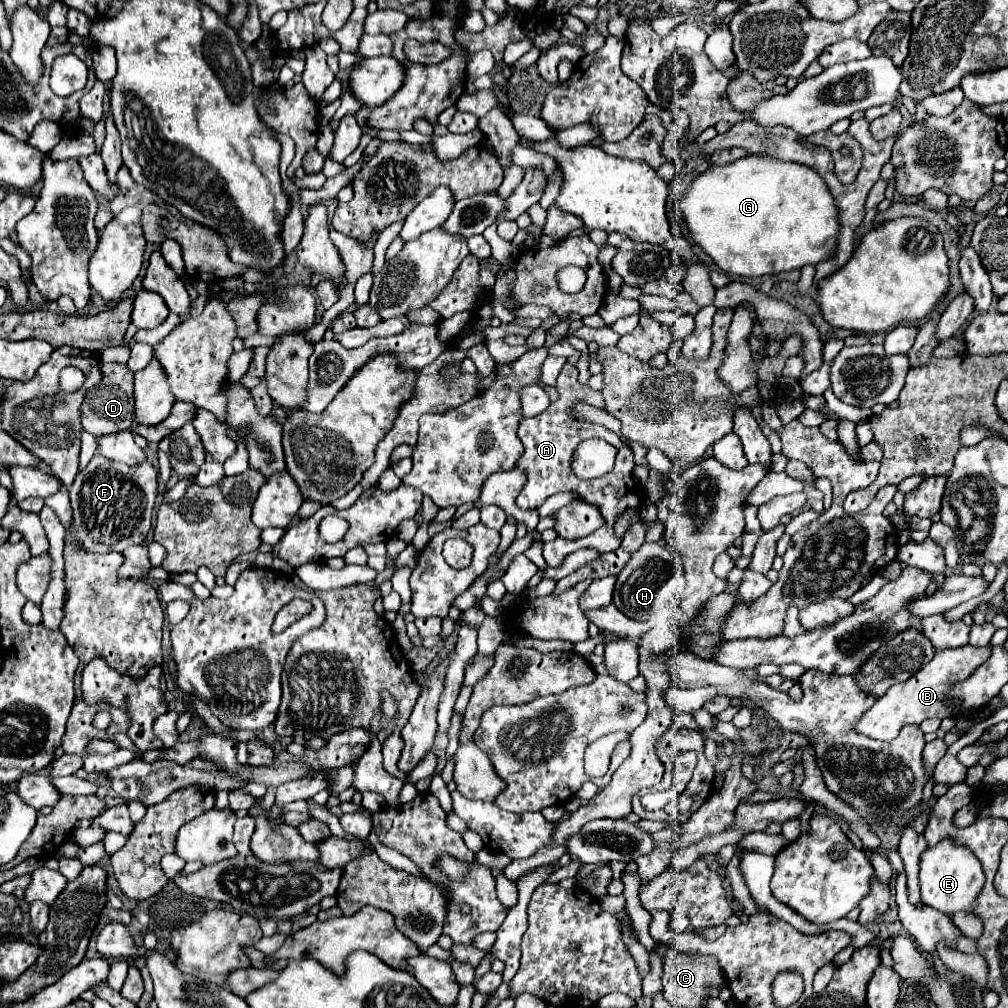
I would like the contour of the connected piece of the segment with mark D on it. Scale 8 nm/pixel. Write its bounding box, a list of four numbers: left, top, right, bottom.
[82,363,134,437]

